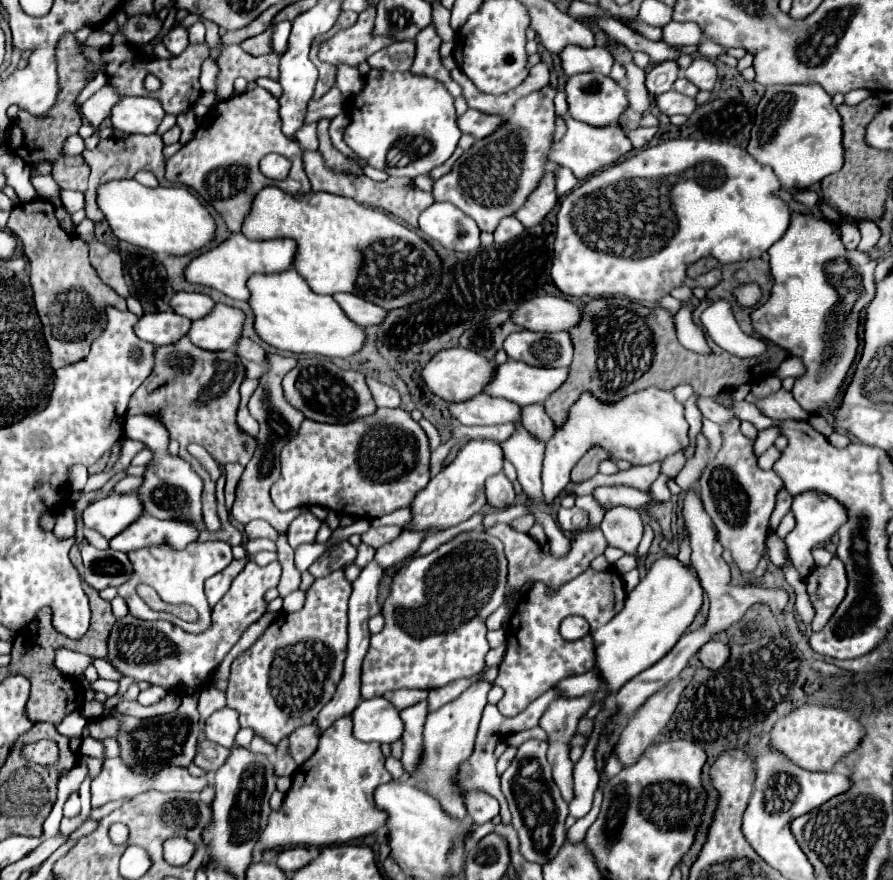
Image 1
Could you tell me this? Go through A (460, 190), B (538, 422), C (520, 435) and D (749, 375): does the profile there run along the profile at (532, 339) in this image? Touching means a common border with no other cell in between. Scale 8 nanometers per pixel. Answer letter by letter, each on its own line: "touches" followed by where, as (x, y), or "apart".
A: apart
B: apart
C: apart
D: touches (573, 347)

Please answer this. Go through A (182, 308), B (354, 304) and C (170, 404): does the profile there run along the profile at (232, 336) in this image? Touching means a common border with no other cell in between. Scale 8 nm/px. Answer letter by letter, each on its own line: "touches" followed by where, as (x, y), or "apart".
A: touches (207, 314)
B: apart
C: touches (208, 349)

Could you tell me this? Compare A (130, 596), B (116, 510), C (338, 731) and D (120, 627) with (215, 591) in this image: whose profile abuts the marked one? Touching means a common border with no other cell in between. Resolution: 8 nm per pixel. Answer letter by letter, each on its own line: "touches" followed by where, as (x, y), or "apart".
A: touches (210, 577)
B: apart
C: apart
D: touches (231, 584)

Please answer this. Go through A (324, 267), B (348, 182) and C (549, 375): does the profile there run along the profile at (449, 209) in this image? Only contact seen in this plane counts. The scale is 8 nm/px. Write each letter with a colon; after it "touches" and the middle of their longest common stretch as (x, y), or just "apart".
A: touches (421, 233)
B: touches (421, 213)
C: apart

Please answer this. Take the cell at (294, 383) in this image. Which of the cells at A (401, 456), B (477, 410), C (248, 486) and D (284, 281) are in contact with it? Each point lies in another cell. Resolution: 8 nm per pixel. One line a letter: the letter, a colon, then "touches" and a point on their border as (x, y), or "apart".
A: touches (341, 423)
B: apart
C: touches (283, 392)
D: touches (319, 355)

